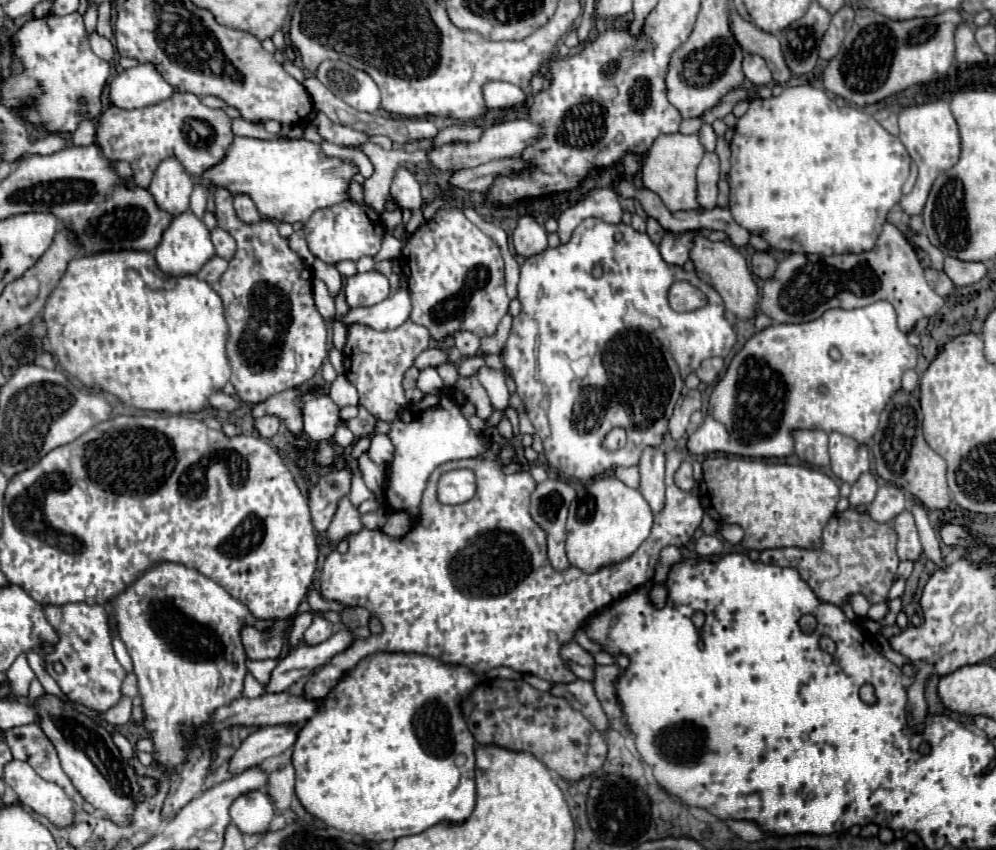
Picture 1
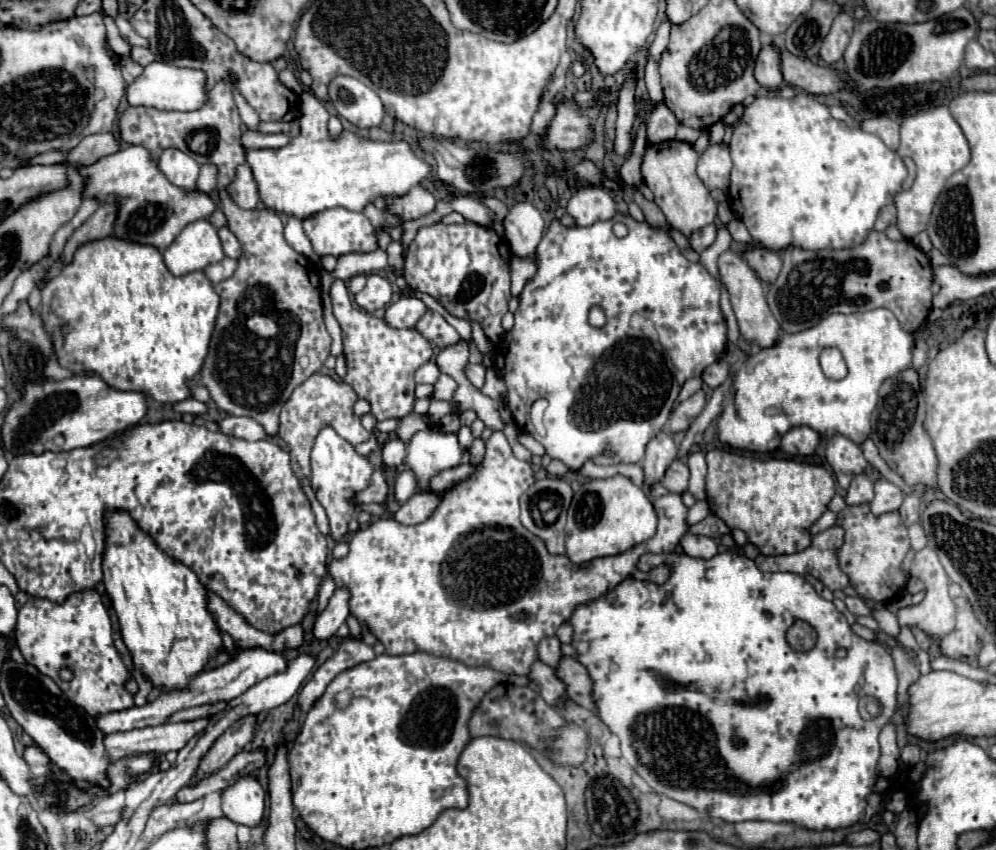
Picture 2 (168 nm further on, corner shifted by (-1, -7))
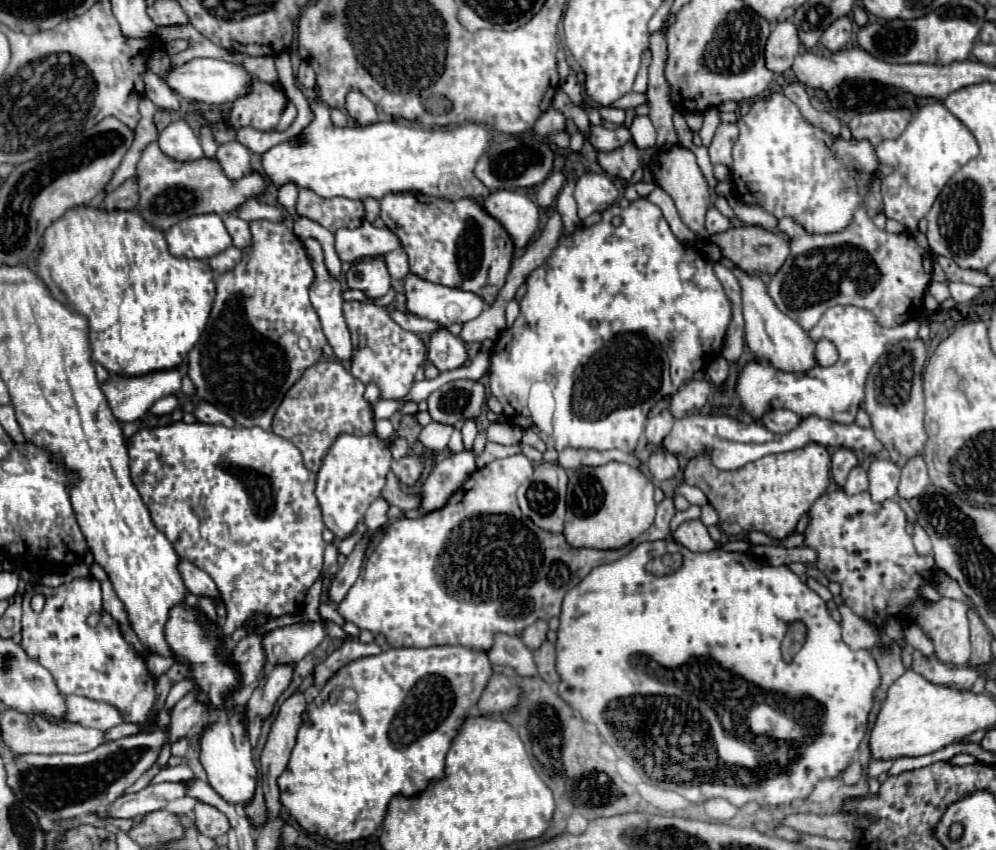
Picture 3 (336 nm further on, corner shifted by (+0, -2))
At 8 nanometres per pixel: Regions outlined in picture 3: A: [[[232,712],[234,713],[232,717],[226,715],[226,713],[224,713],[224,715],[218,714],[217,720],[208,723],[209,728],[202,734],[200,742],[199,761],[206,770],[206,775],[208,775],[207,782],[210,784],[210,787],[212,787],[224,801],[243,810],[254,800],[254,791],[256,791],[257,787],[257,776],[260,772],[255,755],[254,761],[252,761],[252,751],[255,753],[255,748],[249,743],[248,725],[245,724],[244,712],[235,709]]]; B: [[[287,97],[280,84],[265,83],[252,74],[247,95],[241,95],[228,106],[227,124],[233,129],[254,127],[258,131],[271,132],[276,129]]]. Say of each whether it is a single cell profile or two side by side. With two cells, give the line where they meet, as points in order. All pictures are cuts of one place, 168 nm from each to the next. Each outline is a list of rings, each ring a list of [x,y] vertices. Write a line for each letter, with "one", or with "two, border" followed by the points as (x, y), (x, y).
A: one
B: one

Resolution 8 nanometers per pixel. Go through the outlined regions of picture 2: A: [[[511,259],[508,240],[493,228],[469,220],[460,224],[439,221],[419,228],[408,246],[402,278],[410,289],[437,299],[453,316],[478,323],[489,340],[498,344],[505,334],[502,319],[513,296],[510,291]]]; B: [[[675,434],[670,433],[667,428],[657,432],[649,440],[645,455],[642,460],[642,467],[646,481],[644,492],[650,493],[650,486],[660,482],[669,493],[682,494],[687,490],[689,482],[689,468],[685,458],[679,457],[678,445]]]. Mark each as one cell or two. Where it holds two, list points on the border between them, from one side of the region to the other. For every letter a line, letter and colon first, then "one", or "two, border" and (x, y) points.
A: one
B: two, border (680, 457), (676, 458), (666, 468), (660, 481)

